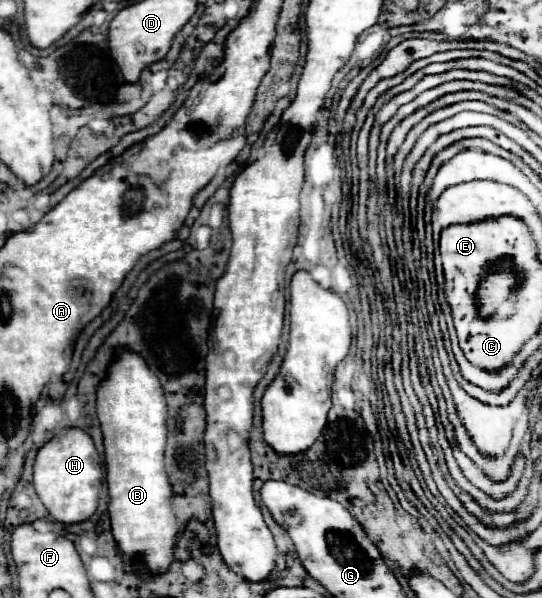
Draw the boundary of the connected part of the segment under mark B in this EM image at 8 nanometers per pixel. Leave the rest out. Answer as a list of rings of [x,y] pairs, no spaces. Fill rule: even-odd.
[[[119,352],[107,380],[97,390],[97,416],[105,440],[109,516],[113,536],[125,556],[141,554],[151,572],[167,570],[173,560],[177,522],[171,508],[171,484],[163,464],[167,438],[167,404],[159,378],[133,352]]]

